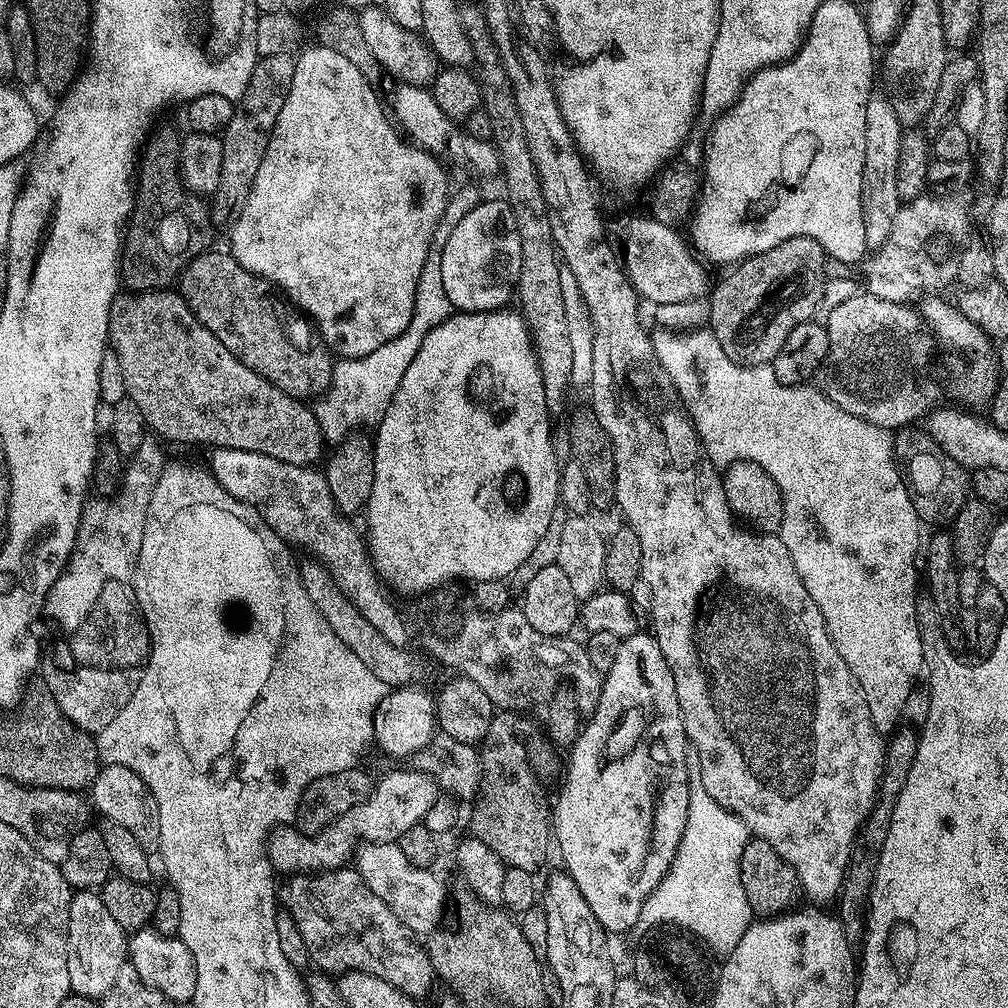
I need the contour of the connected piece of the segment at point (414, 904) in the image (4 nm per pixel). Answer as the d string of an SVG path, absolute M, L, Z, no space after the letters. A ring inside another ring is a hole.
M399 843L361 844L354 856L354 867L360 876L394 910L394 915L401 922L406 922L417 937L424 938L441 927L440 919L444 916L444 899L448 892L444 884L432 873L431 867L419 868L402 854Z

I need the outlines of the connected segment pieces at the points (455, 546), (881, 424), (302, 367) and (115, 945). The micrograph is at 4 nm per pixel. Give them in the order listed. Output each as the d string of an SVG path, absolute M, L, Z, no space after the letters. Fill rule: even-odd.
M497 310L494 312L462 312L457 311L446 322L442 322L434 330L430 330L430 334L426 334L426 338L422 342L422 346L418 350L418 354L414 354L414 362L410 362L410 367L406 369L406 375L402 378L402 383L398 385L398 394L394 394L394 398L390 402L390 406L386 410L386 414L380 420L380 423L375 425L374 428L374 443L376 449L374 450L374 490L370 490L370 498L366 505L366 517L368 516L368 532L366 528L366 547L369 557L372 561L373 567L380 580L393 592L401 592L404 596L420 596L423 592L431 593L433 590L443 589L451 580L468 580L467 582L475 582L478 580L504 580L511 577L514 572L522 566L522 562L530 557L534 551L534 546L538 545L541 541L543 534L546 533L546 528L550 523L550 514L553 513L558 501L560 499L560 470L562 467L561 461L557 460L554 454L554 436L553 433L548 433L550 424L550 413L547 408L546 394L544 394L542 376L539 372L539 364L536 362L536 356L532 347L532 340L529 337L527 325L524 323L524 318L519 311L513 310ZM517 468L520 471L520 476L524 479L524 505L521 508L511 508L508 505L508 500L504 497L504 479Z
M867 294L848 296L831 310L827 330L828 353L818 373L818 387L824 397L846 410L846 414L854 414L879 428L899 430L915 425L920 416L920 367L928 360L924 349L926 332L917 309Z
M209 250L195 256L178 277L178 291L190 306L194 318L198 318L198 322L202 322L202 326L206 326L206 330L210 330L210 334L214 334L214 338L218 338L218 342L242 362L242 366L254 370L254 374L266 378L266 382L278 386L278 390L293 400L308 402L319 398L330 386L334 356L315 327L310 325L308 317L285 299L275 284L243 268L227 251Z
M80 890L70 902L70 922L68 923L68 973L70 986L77 996L85 996L99 1001L118 978L118 970L128 958L128 936L114 922L110 910L102 898L92 890Z

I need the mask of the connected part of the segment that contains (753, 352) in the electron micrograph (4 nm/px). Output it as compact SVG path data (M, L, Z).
M801 236L786 238L786 242L778 242L774 250L747 256L729 271L732 273L717 288L715 285L711 289L712 305L708 308L708 316L712 319L710 330L718 338L722 350L726 350L726 354L735 364L744 364L750 369L771 365L778 350L782 350L782 342L790 338L790 330L794 330L794 326L811 320L814 308L818 306L820 300L825 299L826 280L821 272L825 264L826 253L817 240Z

